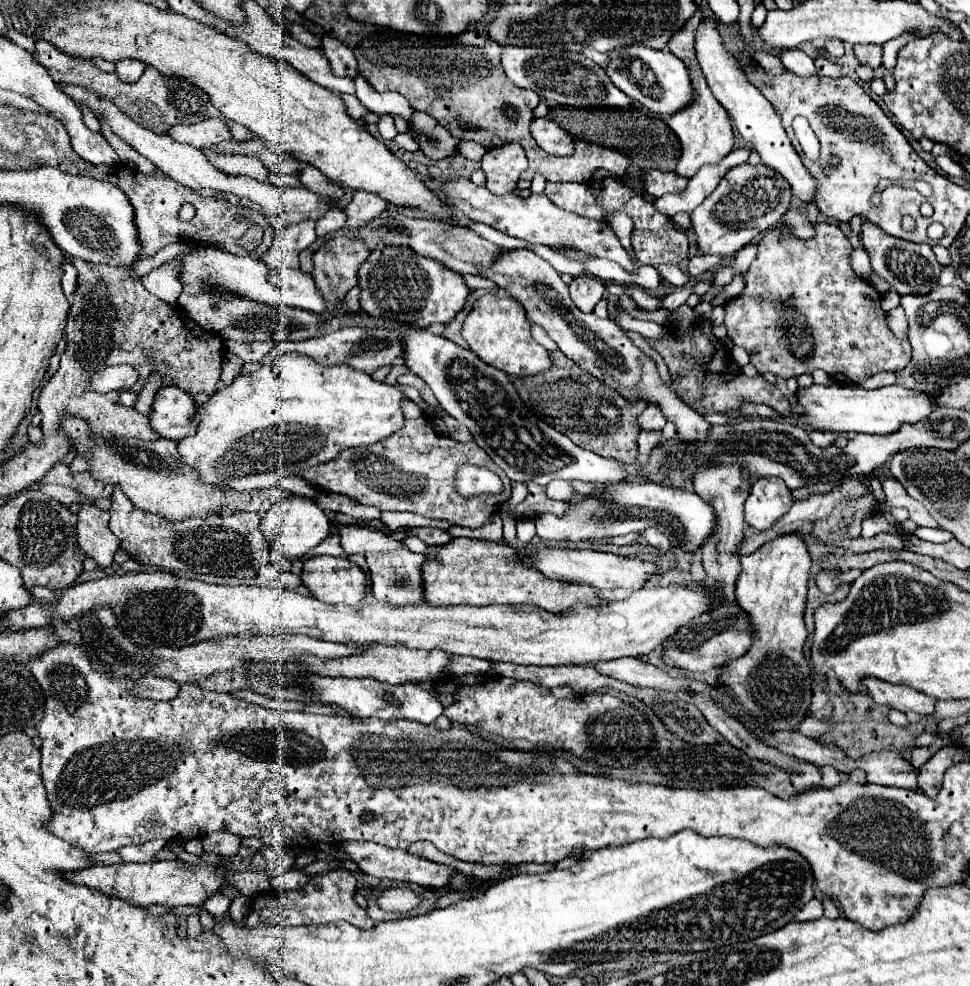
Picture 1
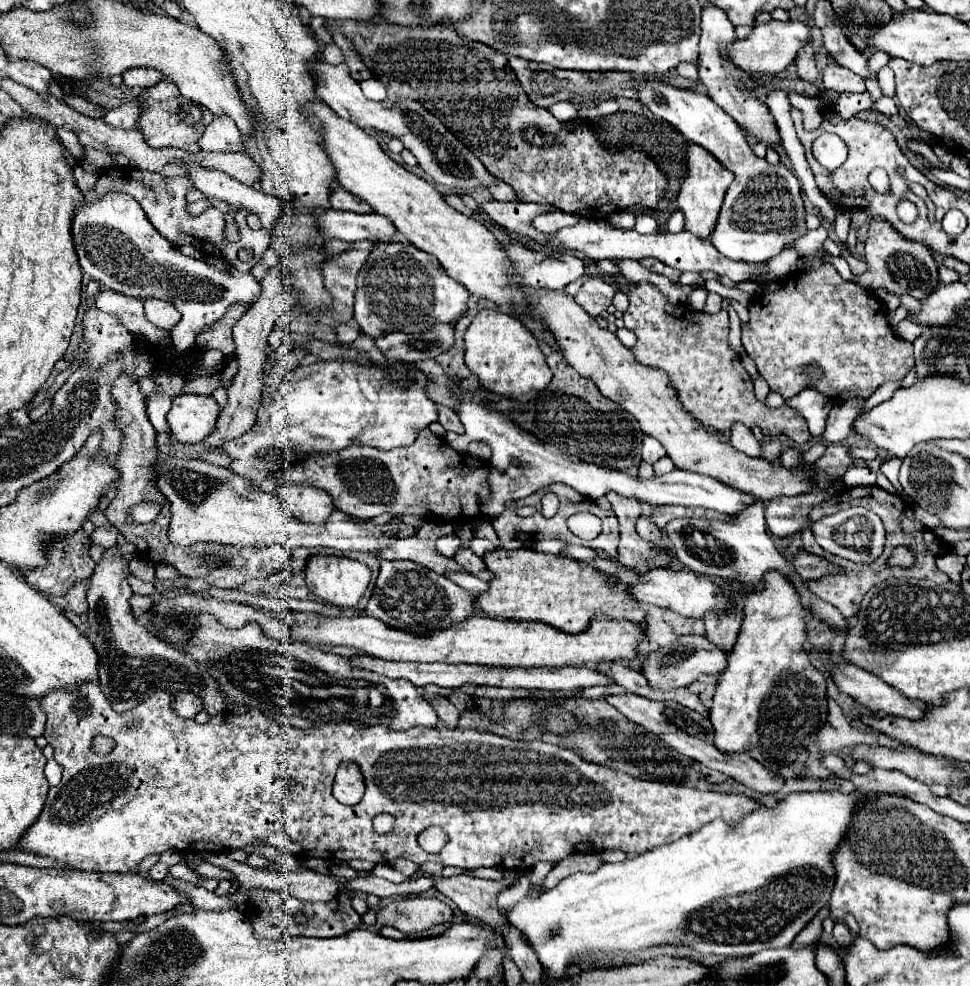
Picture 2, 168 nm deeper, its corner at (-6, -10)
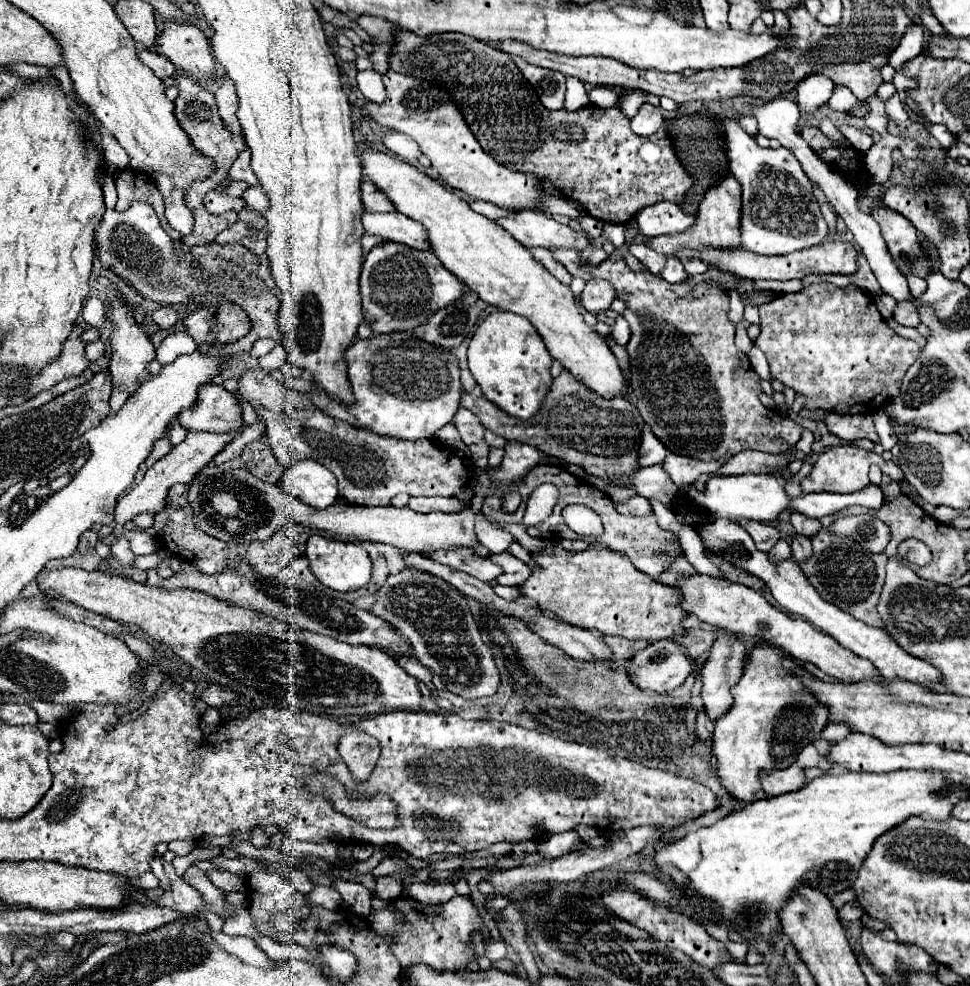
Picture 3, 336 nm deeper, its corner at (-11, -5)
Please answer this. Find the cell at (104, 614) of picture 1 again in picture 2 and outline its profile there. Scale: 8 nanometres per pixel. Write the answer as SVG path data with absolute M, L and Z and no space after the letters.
M132 595L130 597L130 607L132 607L132 615L138 619L140 615L144 615L148 611L148 607L152 605L152 599L146 595Z

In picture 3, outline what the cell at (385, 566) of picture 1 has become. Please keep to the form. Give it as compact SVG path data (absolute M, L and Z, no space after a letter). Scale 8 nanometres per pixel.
M403 570L389 576L385 586L379 590L371 612L391 622L399 634L411 642L415 658L441 676L445 690L467 700L493 696L497 692L501 676L493 654L481 640L465 596L445 580L419 570Z

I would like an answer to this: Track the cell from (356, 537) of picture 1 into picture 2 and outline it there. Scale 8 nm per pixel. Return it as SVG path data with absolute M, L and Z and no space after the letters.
M408 537L408 539L398 539L392 547L388 547L386 551L376 551L378 559L410 559L414 563L420 563L436 573L446 573L446 571L464 571L454 559L442 557L436 549L434 549L434 541L432 539L424 539L424 537Z

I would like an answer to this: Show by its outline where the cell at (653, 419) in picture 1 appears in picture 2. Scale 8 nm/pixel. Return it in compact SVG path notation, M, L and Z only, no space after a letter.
M644 435L644 445L642 445L642 459L646 463L654 463L658 461L660 457L666 455L666 449L662 447L662 443L658 443L658 439L650 437L650 435Z

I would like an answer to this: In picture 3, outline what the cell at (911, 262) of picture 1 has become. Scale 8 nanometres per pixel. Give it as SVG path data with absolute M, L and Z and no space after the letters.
M881 202L873 206L871 216L881 226L881 236L885 238L887 248L895 258L895 264L899 266L899 270L905 276L915 274L915 276L927 278L931 274L929 260L927 256L923 256L923 248L917 240L915 226L905 216L887 208Z

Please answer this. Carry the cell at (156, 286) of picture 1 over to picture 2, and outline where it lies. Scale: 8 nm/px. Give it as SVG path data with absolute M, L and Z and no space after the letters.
M144 299L144 311L150 323L166 331L170 331L180 321L180 315L174 303L166 303L162 299Z

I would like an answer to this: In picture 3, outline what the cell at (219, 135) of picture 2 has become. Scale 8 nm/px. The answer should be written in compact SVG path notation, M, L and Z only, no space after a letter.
M227 78L227 82L223 82L223 86L219 86L219 90L215 92L215 100L219 106L219 114L225 122L225 126L233 132L233 134L241 134L241 124L237 120L237 94L235 94L235 84L231 82L231 78Z

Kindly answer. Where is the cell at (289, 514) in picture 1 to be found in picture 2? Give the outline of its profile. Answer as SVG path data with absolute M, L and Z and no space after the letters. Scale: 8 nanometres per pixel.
M282 485L278 495L286 511L302 523L324 525L334 511L330 495L322 489L306 485Z

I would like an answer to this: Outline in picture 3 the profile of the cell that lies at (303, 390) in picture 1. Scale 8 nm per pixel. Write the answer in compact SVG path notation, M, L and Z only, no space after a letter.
M393 330L391 334L377 334L367 340L359 338L345 352L345 360L357 400L345 408L375 434L403 440L431 438L439 428L451 422L459 410L463 386L457 358L441 346L415 338L415 332Z

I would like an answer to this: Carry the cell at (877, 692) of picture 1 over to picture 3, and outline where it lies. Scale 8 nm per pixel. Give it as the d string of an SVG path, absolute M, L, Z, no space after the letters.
M695 574L695 576L683 578L679 590L683 592L683 600L681 600L683 610L689 614L695 614L705 624L711 624L715 628L723 628L723 630L729 630L735 634L755 636L763 642L769 642L769 644L781 648L785 654L789 654L795 660L815 664L817 668L821 668L825 674L837 678L839 682L875 680L875 682L887 684L887 680L883 680L883 676L879 676L879 672L875 670L875 666L871 662L845 650L839 642L835 642L831 636L823 634L821 630L817 630L815 626L805 622L803 618L791 618L789 614L771 606L763 598L763 594L759 594L747 586L733 584L733 582L721 580L721 578Z

